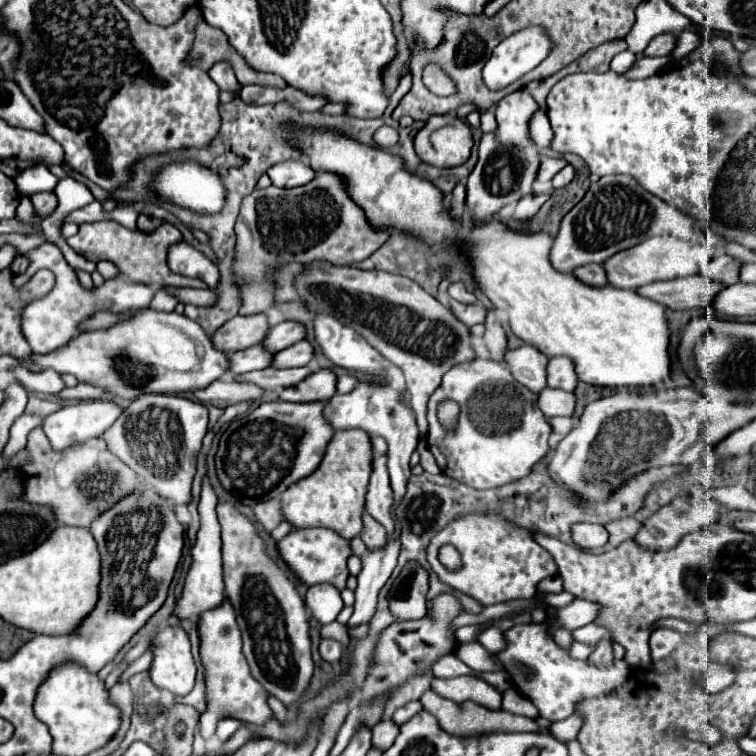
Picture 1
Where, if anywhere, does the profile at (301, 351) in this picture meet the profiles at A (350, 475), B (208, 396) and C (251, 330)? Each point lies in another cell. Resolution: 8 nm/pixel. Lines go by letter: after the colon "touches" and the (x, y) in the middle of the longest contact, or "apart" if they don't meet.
A: apart
B: apart
C: apart

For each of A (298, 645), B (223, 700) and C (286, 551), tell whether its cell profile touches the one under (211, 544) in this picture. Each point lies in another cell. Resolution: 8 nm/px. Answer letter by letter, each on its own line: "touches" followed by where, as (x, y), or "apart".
A: touches (221, 548)
B: touches (212, 608)
C: apart

